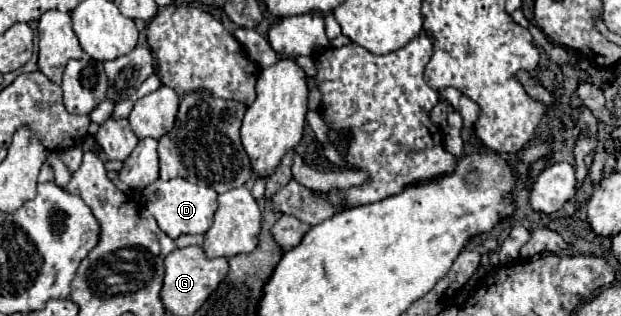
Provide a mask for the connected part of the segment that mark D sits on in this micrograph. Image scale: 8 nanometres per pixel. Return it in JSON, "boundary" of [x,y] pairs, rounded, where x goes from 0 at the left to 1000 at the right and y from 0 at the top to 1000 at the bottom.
{"boundary":[[[251,566],[245,585],[238,585],[232,598],[232,630],[235,630],[235,661],[238,674],[251,693],[254,718],[274,750],[274,756],[287,756],[296,737],[309,737],[309,744],[329,744],[335,731],[335,718],[341,712],[345,674],[351,661],[348,642],[348,604],[338,592],[325,592],[316,579],[306,579],[300,566],[274,566],[274,573],[261,573]]]}

